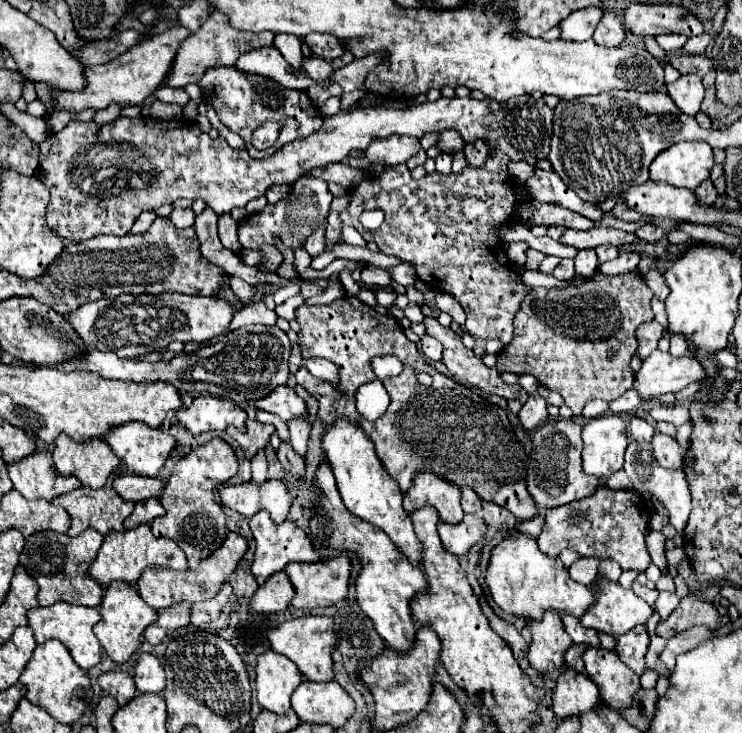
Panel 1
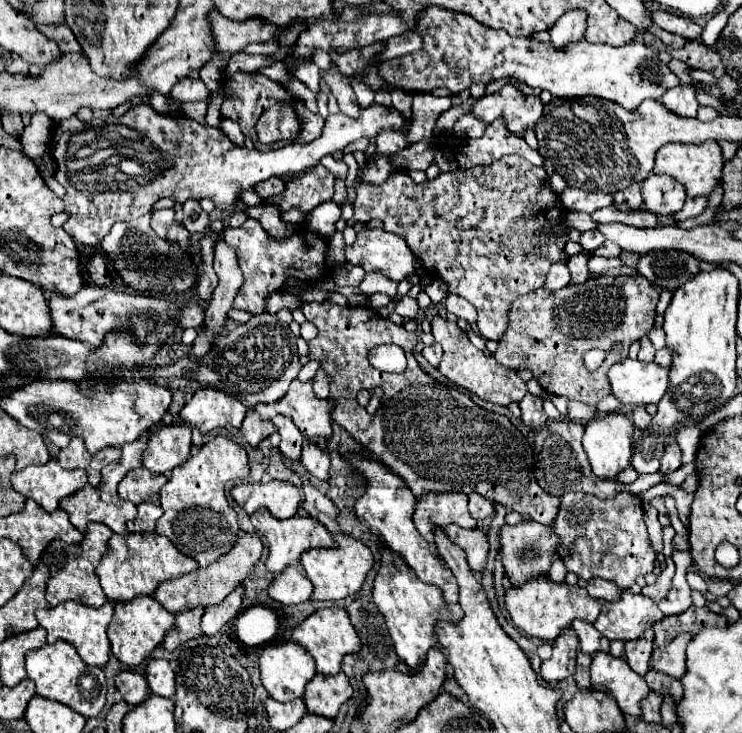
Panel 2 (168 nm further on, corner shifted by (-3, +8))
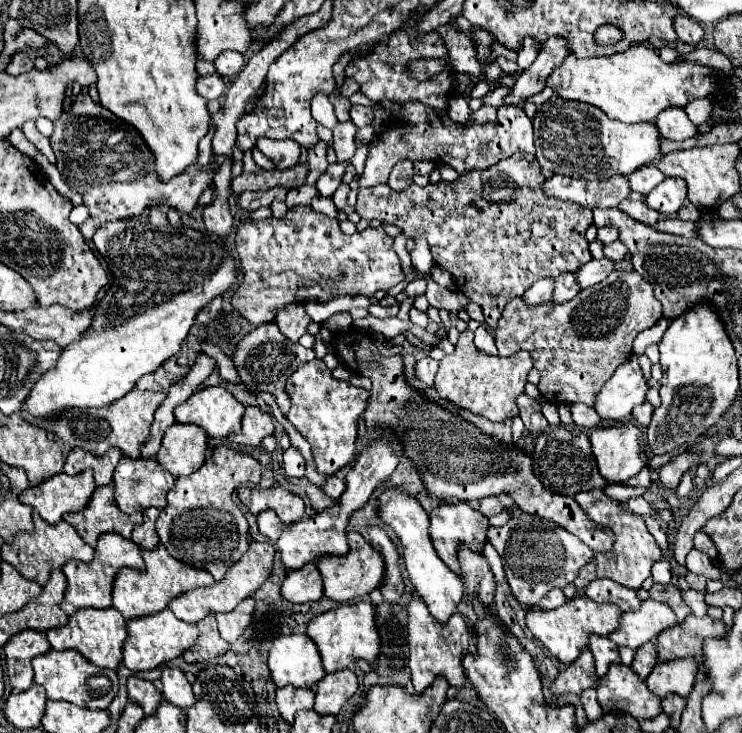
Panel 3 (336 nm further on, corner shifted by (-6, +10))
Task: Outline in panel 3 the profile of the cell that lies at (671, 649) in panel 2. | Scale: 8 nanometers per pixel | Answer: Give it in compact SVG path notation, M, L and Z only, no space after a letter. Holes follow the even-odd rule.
M673 660L673 662L659 662L657 668L649 674L645 680L647 688L659 696L665 698L669 694L689 696L695 684L697 674L697 662L695 660Z

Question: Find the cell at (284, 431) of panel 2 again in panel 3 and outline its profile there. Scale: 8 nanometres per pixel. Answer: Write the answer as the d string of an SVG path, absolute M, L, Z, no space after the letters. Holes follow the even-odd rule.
M289 448L283 454L283 470L289 478L303 478L305 476L305 458L295 448Z

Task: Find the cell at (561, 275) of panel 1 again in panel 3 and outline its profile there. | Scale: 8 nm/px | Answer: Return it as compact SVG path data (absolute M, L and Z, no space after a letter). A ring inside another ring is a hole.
M537 280L531 288L525 290L523 302L529 306L539 306L551 300L553 294L553 280Z

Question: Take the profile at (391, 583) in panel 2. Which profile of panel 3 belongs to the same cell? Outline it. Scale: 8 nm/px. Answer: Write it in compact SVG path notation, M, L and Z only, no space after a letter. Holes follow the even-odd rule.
M413 596L411 604L407 606L409 610L409 668L411 668L411 678L415 686L415 694L423 694L425 688L433 684L437 676L445 676L449 686L453 688L463 688L465 686L465 668L461 664L465 654L475 654L475 640L469 640L467 624L461 614L453 614L449 622L437 624L429 610L425 608L425 602L419 596Z

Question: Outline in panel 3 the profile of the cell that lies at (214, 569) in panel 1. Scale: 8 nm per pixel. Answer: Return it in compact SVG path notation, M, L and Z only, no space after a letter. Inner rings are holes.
M251 542L249 550L245 552L245 558L241 562L233 564L233 568L229 568L229 572L225 574L225 580L217 582L213 588L199 588L197 592L191 592L189 596L179 596L177 600L173 600L173 604L169 604L169 608L173 610L173 614L179 620L189 622L189 624L201 622L207 614L233 612L241 600L253 596L255 590L265 584L265 580L271 576L273 560L275 560L275 548L271 544Z

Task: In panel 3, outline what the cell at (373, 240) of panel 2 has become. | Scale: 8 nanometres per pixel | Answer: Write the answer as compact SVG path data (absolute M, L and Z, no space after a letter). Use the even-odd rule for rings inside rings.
M297 206L295 210L289 210L281 220L249 220L239 226L235 244L241 260L241 270L245 274L243 282L231 298L231 304L251 324L273 322L285 304L305 300L327 302L341 294L363 294L371 298L377 290L389 290L405 278L401 260L393 250L393 238L387 236L383 228L365 228L363 232L347 236L340 230L338 220L315 212L311 206Z

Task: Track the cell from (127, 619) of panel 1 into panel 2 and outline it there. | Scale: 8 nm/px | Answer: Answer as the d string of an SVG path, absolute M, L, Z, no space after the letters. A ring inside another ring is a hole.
M140 596L130 602L116 602L114 616L108 626L108 638L112 644L112 654L128 666L138 666L144 662L150 652L162 642L166 630L174 626L174 614L170 614L162 604L158 604L152 596Z

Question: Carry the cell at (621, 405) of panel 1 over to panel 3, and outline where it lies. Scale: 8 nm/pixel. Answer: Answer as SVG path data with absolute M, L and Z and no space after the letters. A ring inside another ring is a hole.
M571 404L571 416L573 416L573 424L585 430L593 430L601 424L601 418L597 416L597 412L585 404Z

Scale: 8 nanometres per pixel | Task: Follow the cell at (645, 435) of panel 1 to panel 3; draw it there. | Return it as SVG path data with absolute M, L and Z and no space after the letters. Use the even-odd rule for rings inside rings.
M643 402L643 404L635 406L635 408L633 408L633 412L631 412L633 420L635 420L637 424L641 424L641 426L647 426L647 424L649 424L651 414L653 414L653 406L651 406L649 402Z

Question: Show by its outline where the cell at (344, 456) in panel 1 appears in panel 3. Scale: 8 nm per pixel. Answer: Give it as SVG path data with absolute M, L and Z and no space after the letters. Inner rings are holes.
M387 490L385 496L379 496L379 510L381 510L383 524L391 526L397 532L397 538L403 546L405 568L409 572L413 586L415 586L415 592L427 604L431 616L439 624L447 624L447 620L457 612L457 604L463 598L463 582L455 572L449 572L449 568L445 568L445 562L441 562L441 558L437 558L437 552L435 552L433 542L429 538L427 512L423 510L423 506L415 498L403 494L399 490Z

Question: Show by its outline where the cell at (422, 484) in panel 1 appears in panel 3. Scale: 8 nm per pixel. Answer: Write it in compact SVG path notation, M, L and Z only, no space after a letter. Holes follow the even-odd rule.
M457 502L457 504L447 504L447 506L441 506L441 508L435 508L431 514L431 528L429 528L429 534L431 534L431 540L433 540L433 546L439 554L439 558L455 572L461 576L461 566L459 566L459 560L457 560L457 552L459 552L459 546L465 544L469 546L473 552L483 552L483 546L487 544L487 528L489 528L489 522L487 518L473 510L469 506L469 502Z

